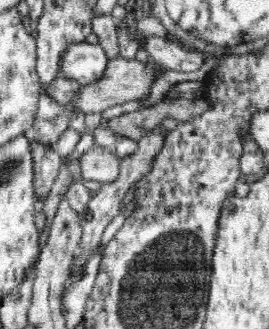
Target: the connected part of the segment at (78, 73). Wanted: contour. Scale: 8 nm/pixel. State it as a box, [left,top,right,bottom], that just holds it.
[59,43,108,86]

